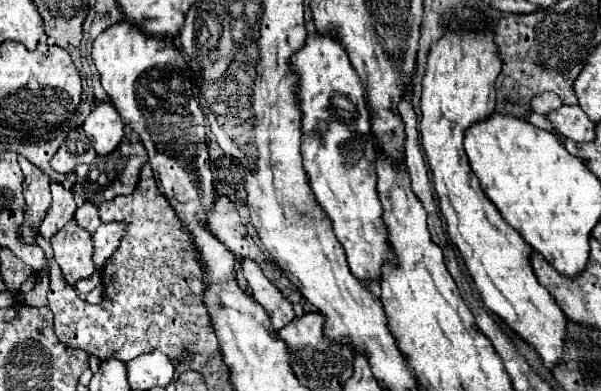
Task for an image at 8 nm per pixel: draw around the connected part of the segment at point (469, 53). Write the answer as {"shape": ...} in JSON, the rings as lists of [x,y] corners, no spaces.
{"shape":[[[494,30],[446,32],[428,54],[420,100],[420,140],[434,174],[432,182],[440,200],[442,216],[448,224],[450,242],[458,248],[484,306],[528,342],[542,358],[542,366],[552,372],[562,362],[568,318],[550,292],[536,280],[530,264],[534,250],[504,222],[498,208],[482,192],[462,146],[464,132],[472,124],[494,114],[494,82],[500,68],[502,64],[496,54]]]}

